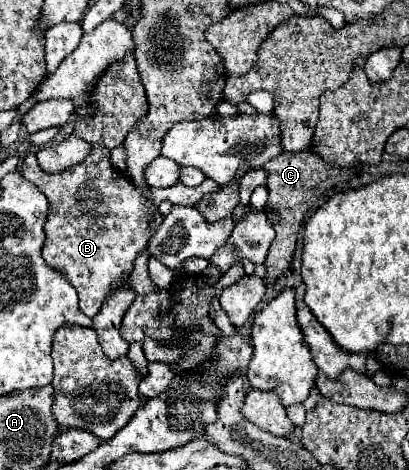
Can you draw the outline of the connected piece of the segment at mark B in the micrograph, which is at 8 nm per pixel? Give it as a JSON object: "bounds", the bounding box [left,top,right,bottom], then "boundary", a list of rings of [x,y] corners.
{"bounds":[21,146,219,318],"boundary":[[[93,146],[89,156],[81,162],[81,164],[73,164],[61,172],[49,174],[43,172],[37,164],[35,154],[27,154],[23,158],[21,164],[21,174],[25,180],[33,182],[49,200],[49,216],[45,222],[45,244],[41,250],[41,256],[45,260],[45,264],[49,264],[49,268],[57,268],[57,272],[61,272],[69,284],[77,290],[79,294],[79,310],[93,318],[103,300],[117,288],[123,286],[133,270],[133,262],[139,256],[139,252],[145,248],[149,234],[151,234],[151,220],[157,216],[157,208],[161,202],[171,202],[173,206],[193,206],[199,198],[203,198],[209,192],[219,192],[219,184],[215,184],[213,180],[205,180],[203,184],[195,186],[195,188],[187,188],[181,182],[169,186],[169,188],[147,188],[145,192],[141,192],[129,178],[125,178],[123,172],[117,172],[113,166],[109,166],[109,150],[103,146]]]}

